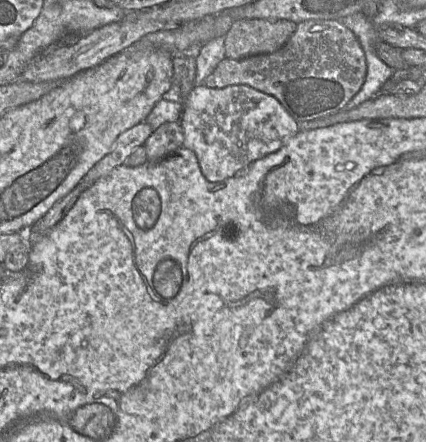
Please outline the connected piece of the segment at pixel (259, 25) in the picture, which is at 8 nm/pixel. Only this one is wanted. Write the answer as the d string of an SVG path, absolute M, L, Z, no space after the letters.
M236 20L224 36L225 56L241 59L273 53L287 42L296 26L288 20Z

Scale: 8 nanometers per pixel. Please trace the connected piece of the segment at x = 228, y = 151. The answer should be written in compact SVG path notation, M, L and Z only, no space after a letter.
M196 85L183 100L179 121L184 133L182 147L195 153L201 172L209 182L222 182L233 177L250 163L278 151L301 132L298 121L274 97L246 85L231 85L220 89Z

